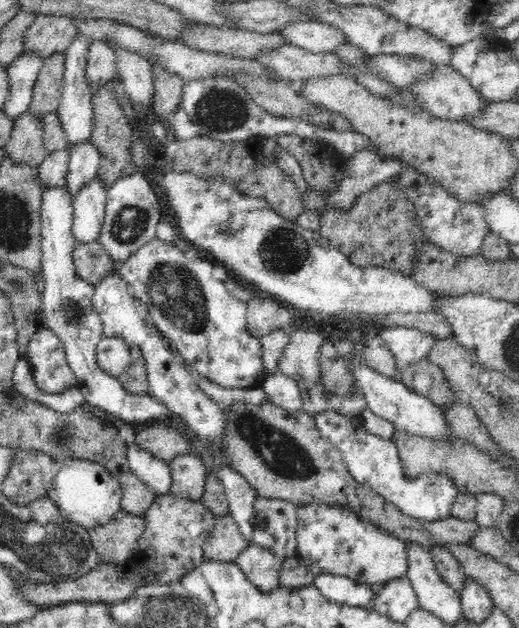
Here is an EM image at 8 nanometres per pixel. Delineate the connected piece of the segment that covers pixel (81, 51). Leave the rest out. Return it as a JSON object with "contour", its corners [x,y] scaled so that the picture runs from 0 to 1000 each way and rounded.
{"contour":[[[143,59],[135,73],[125,83],[123,131],[119,131],[119,153],[110,172],[110,180],[119,196],[119,204],[131,215],[131,232],[143,228],[170,223],[173,225],[179,202],[179,166],[175,142],[166,126],[166,99],[170,96],[170,76],[173,70],[164,62]]]}

